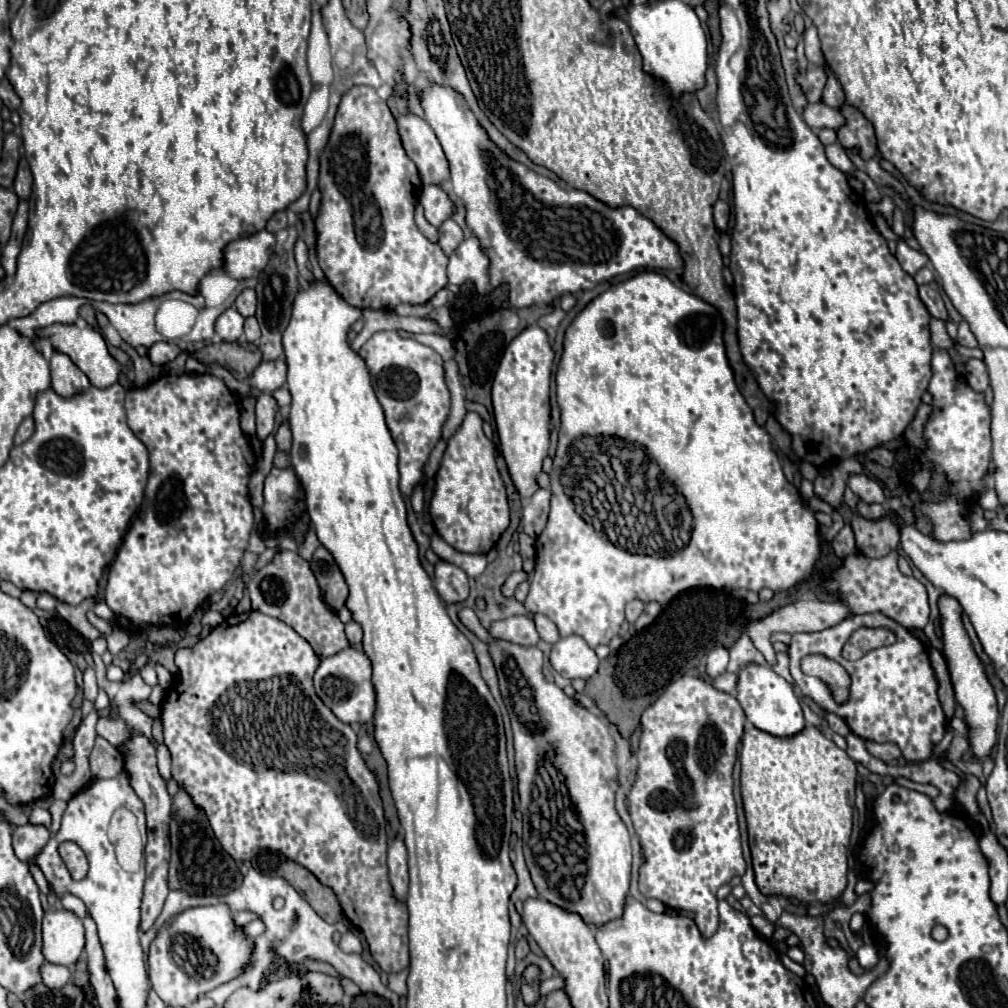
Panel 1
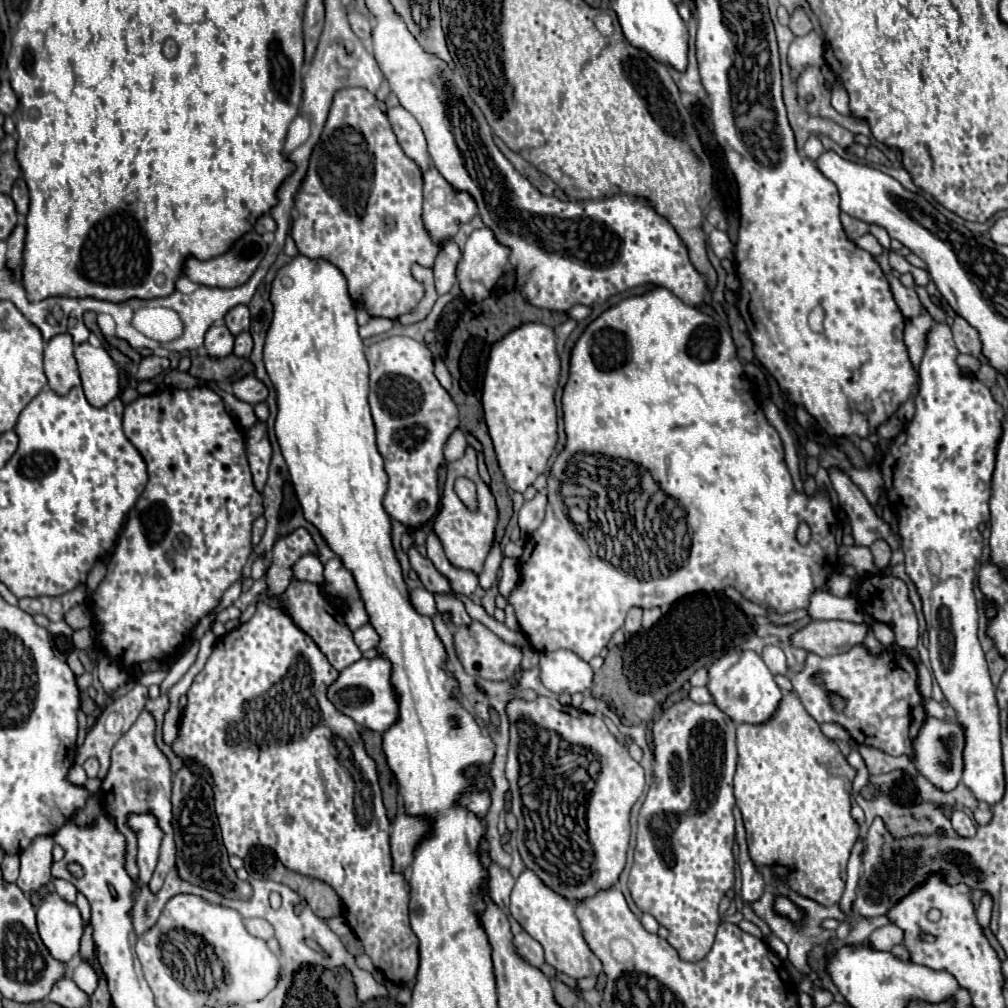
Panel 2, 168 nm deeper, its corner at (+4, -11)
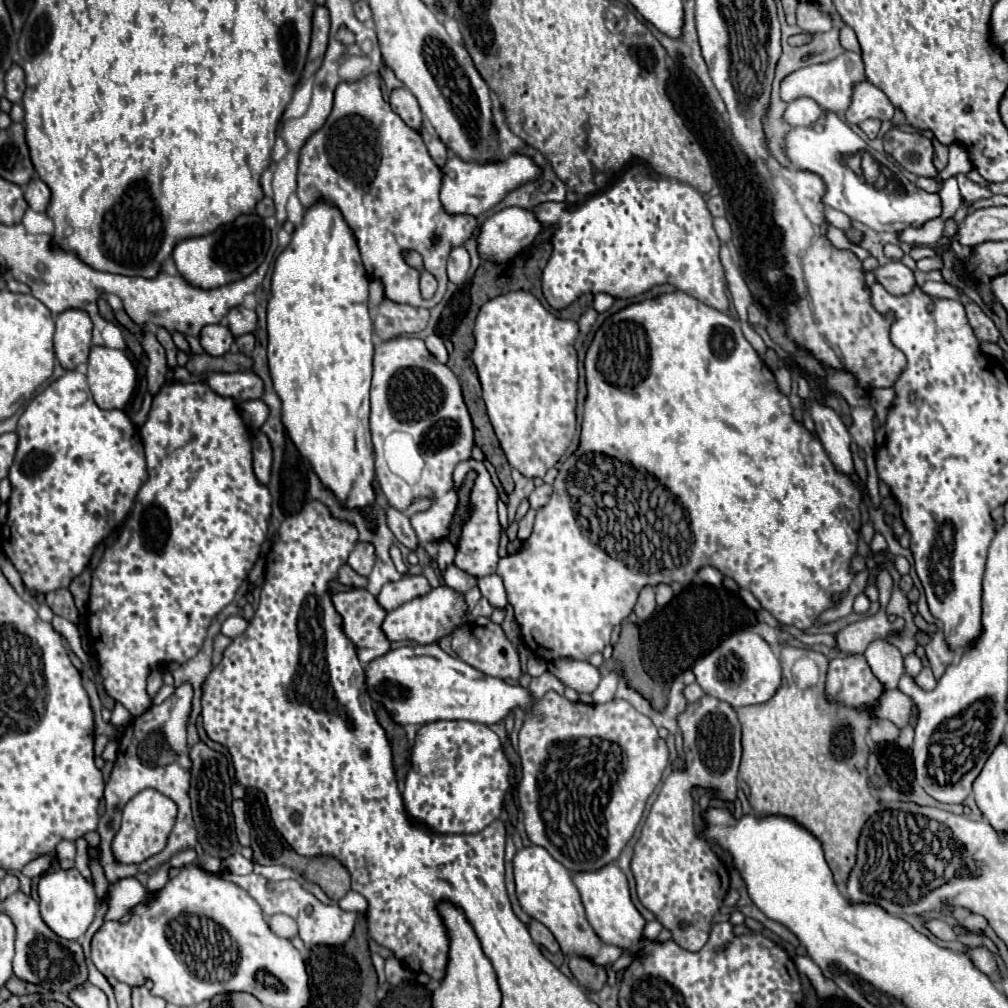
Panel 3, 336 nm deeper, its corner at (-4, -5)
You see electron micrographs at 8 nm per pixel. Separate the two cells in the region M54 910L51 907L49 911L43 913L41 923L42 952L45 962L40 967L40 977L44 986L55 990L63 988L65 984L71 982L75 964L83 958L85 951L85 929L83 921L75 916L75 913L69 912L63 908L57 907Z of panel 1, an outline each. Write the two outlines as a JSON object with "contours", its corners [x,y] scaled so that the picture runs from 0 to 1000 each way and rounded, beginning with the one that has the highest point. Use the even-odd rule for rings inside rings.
{"contours":[[[[51,900],[41,916],[42,944],[45,953],[73,961],[84,943],[82,914],[63,901]]],[[[45,953],[39,963],[42,976],[52,982],[63,980],[71,972],[72,962],[67,961],[66,958]]]]}

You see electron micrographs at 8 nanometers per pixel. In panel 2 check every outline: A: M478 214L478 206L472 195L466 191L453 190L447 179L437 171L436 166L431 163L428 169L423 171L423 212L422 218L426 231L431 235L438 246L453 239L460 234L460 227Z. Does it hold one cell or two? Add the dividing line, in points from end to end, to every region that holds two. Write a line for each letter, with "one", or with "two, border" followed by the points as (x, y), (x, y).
A: one

